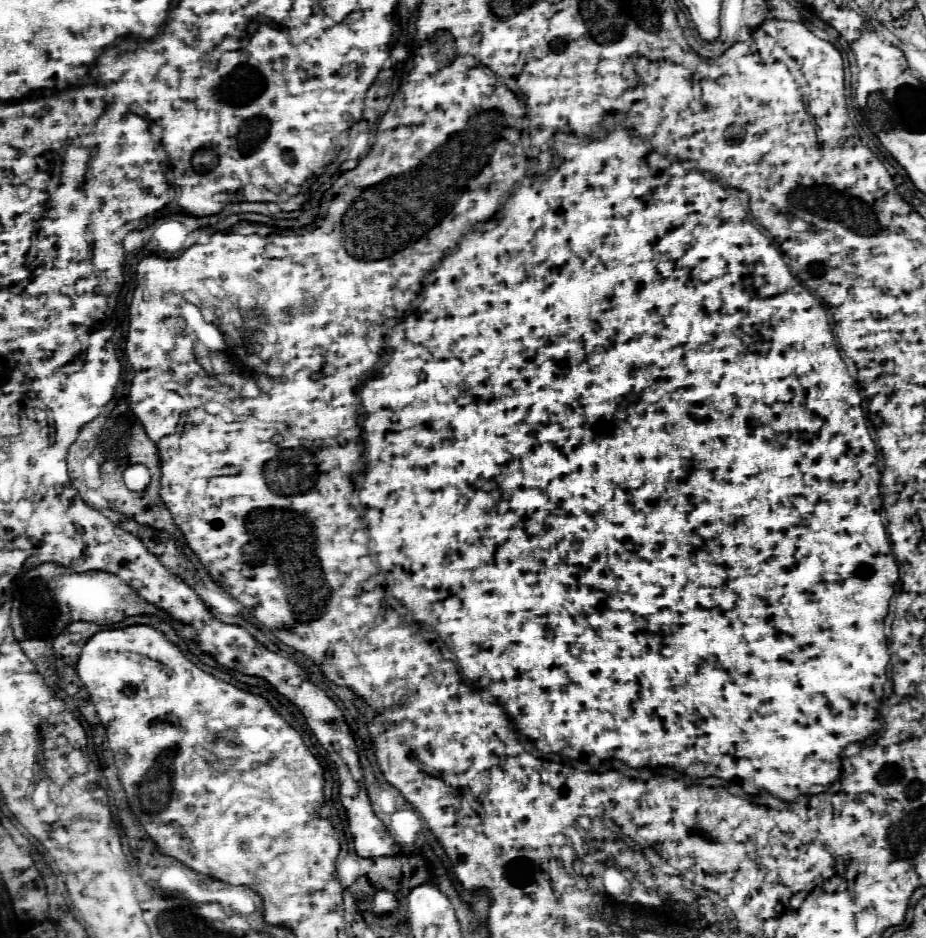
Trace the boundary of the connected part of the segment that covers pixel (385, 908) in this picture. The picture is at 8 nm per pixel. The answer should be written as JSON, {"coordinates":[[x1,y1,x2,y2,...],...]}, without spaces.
{"coordinates":[[379,890,372,900,372,911,376,915,386,916,391,914,398,907,395,895,386,890]]}

